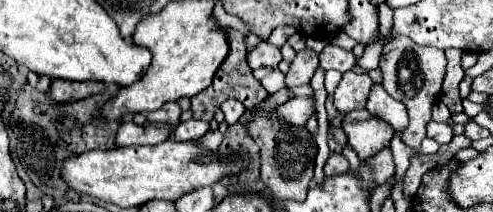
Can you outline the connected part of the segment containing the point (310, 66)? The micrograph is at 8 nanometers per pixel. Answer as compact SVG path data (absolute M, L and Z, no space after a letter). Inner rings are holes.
M301 50L297 52L295 60L291 62L291 68L285 76L285 82L287 82L287 88L293 88L293 86L303 86L303 84L309 84L311 76L315 74L319 66L319 56L313 52L313 50Z

